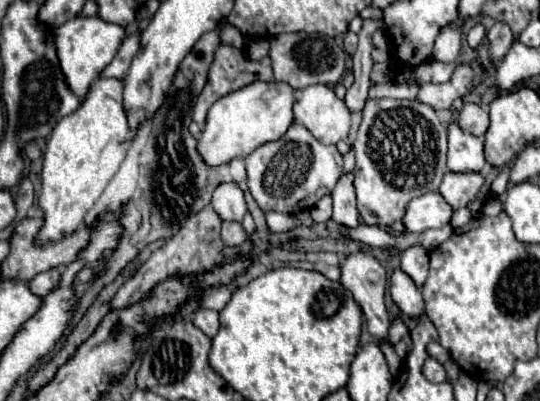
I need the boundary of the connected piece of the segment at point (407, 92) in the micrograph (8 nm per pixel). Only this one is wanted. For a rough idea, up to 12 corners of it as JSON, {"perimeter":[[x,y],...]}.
{"perimeter":[[372,85],[370,97],[416,99],[418,85]]}

